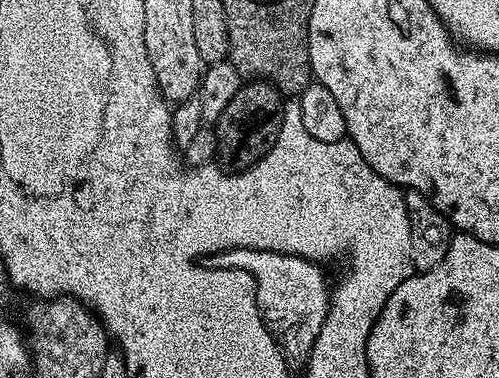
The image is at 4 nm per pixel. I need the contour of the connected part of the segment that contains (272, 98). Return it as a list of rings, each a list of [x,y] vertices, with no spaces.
[[[246,82],[239,89],[239,93],[231,97],[231,105],[223,109],[221,118],[215,124],[216,158],[222,159],[220,162],[234,172],[245,171],[248,167],[253,167],[258,159],[262,159],[268,153],[271,145],[275,145],[284,119],[285,103],[280,91],[276,91],[269,83]]]

